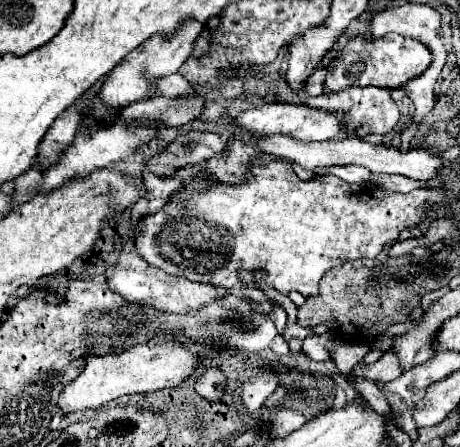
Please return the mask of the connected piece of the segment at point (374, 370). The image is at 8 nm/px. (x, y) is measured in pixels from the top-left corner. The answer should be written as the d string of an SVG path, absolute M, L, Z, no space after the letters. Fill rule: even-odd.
M388 350L374 364L356 364L354 374L370 378L370 380L390 382L390 380L396 380L402 374L402 368L400 368L400 360L398 360L396 352Z

